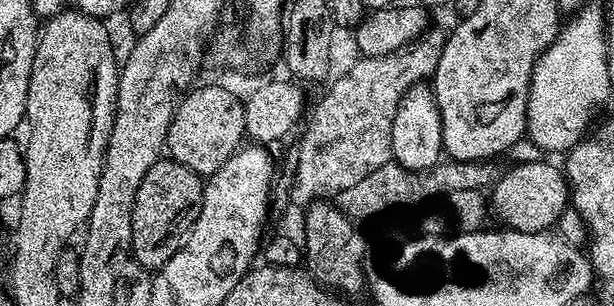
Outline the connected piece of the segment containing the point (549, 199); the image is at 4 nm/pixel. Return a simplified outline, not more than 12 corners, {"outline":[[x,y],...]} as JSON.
{"outline":[[544,161],[505,168],[490,189],[503,224],[547,233],[570,186]]}

